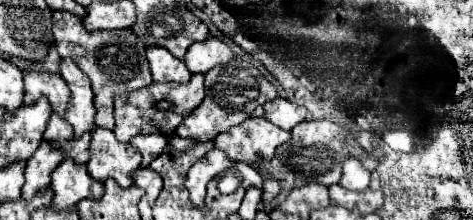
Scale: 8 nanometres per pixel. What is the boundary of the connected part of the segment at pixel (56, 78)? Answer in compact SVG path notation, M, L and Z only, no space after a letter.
M26 71L24 91L26 91L24 105L34 105L40 97L46 97L52 105L52 111L58 113L60 117L66 117L72 93L60 75L42 73L42 71Z

